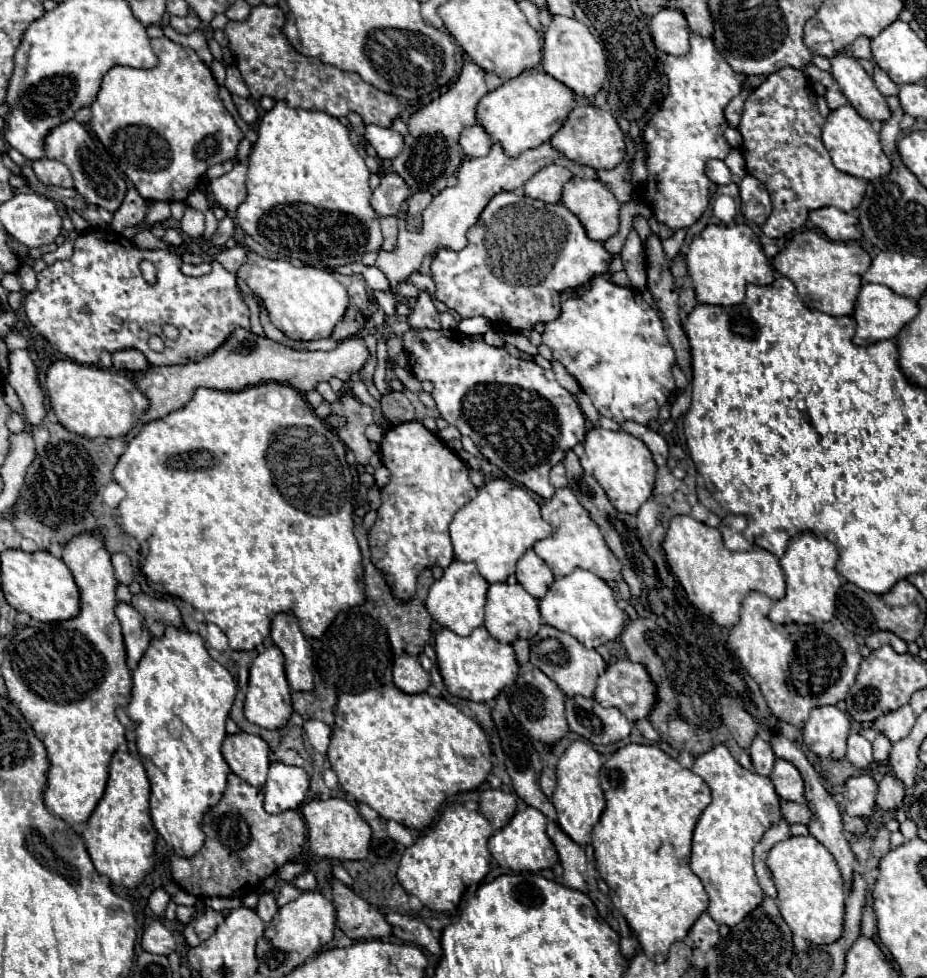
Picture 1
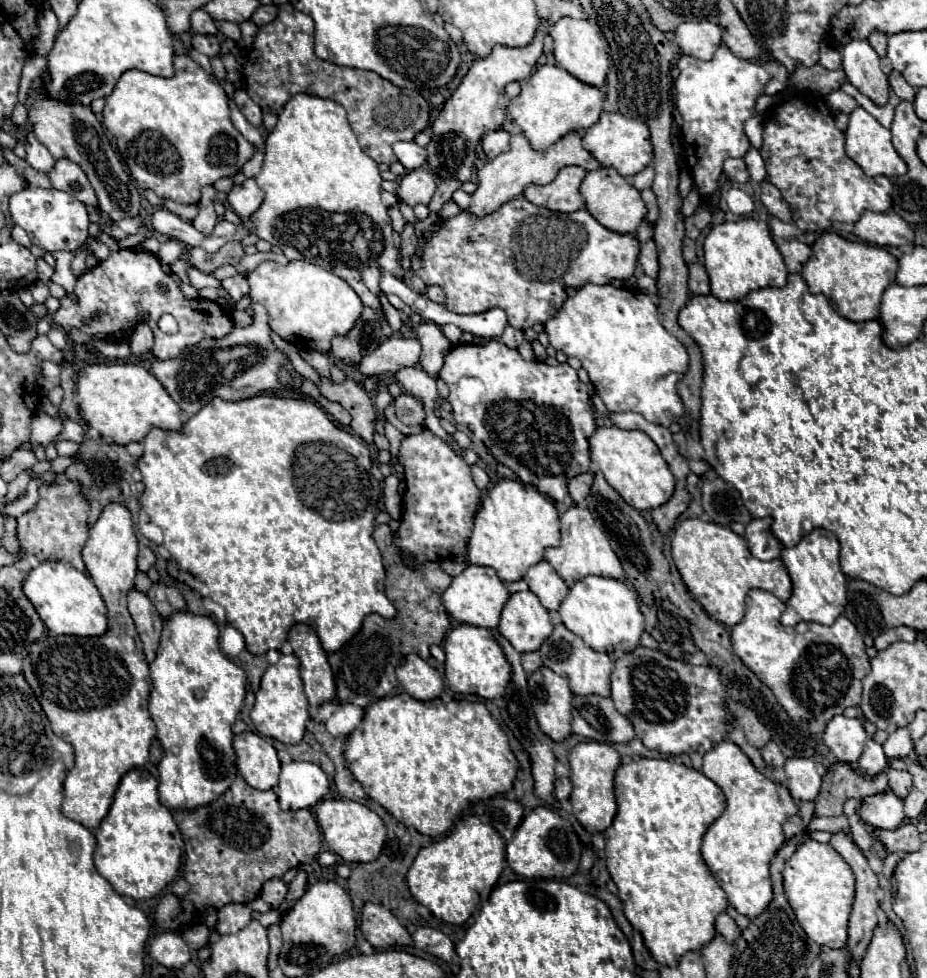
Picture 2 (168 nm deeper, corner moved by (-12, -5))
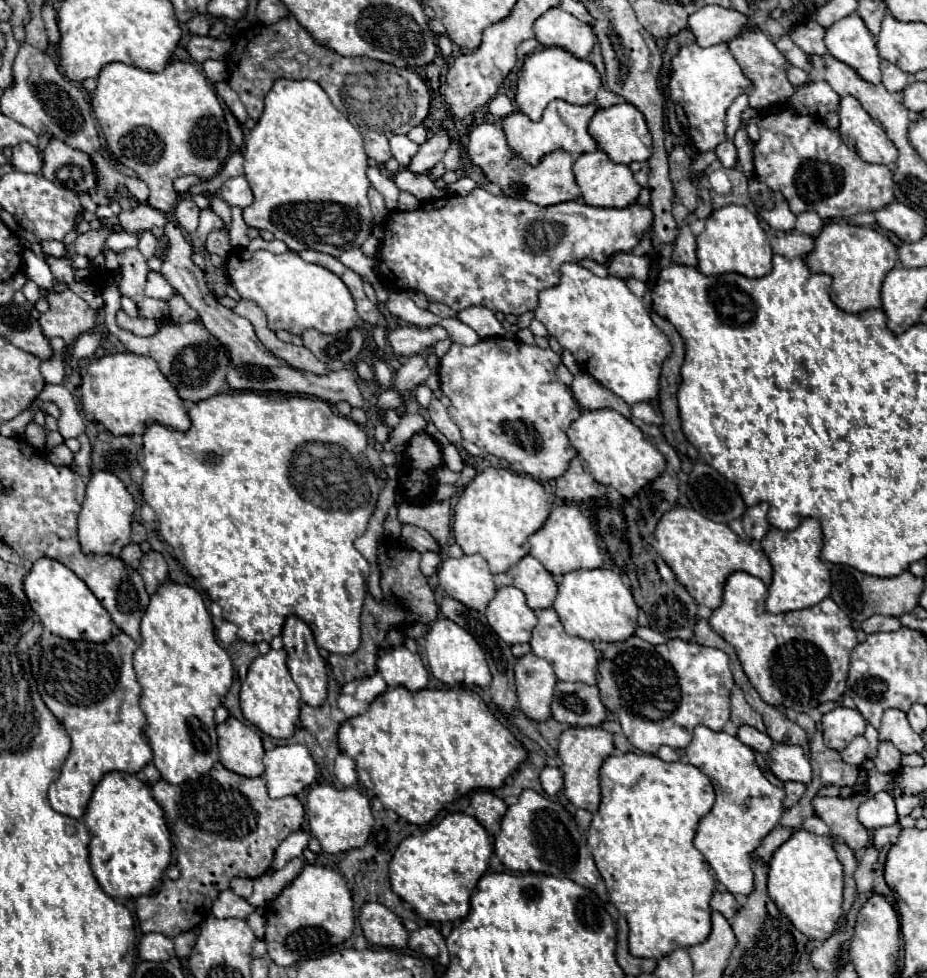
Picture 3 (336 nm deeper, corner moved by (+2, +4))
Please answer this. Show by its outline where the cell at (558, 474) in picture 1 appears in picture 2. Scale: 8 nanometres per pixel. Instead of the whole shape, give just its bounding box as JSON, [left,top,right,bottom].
[569,472,593,504]

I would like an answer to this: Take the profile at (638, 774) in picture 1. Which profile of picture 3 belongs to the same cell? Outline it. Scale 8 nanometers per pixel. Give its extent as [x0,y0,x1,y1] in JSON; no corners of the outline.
[587,753,715,959]

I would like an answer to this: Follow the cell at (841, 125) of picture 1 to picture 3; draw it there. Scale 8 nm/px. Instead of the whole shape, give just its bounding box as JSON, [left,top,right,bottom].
[839,95,897,165]

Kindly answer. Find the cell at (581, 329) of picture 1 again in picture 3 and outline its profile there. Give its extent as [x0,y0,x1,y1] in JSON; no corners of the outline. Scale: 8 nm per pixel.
[535,263,671,403]

